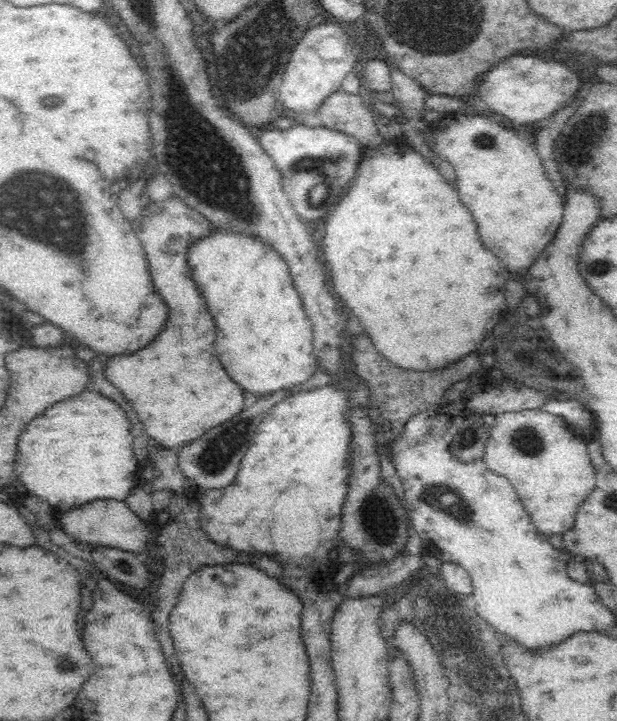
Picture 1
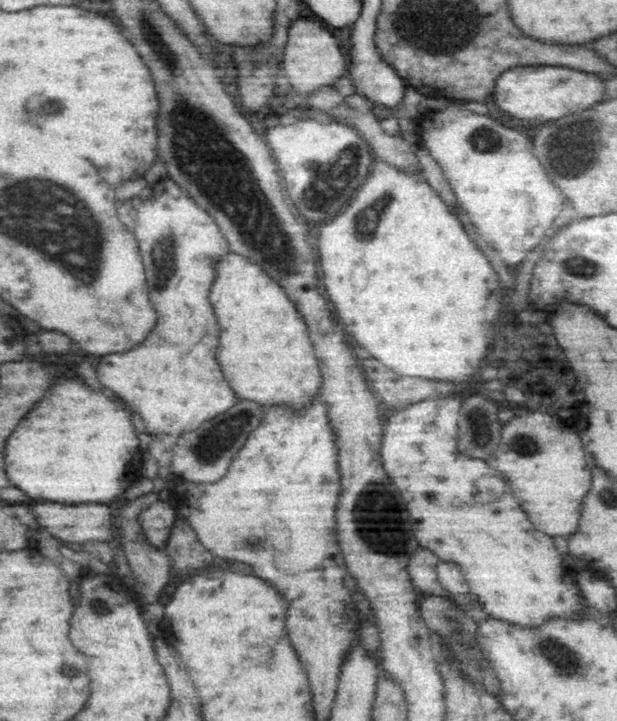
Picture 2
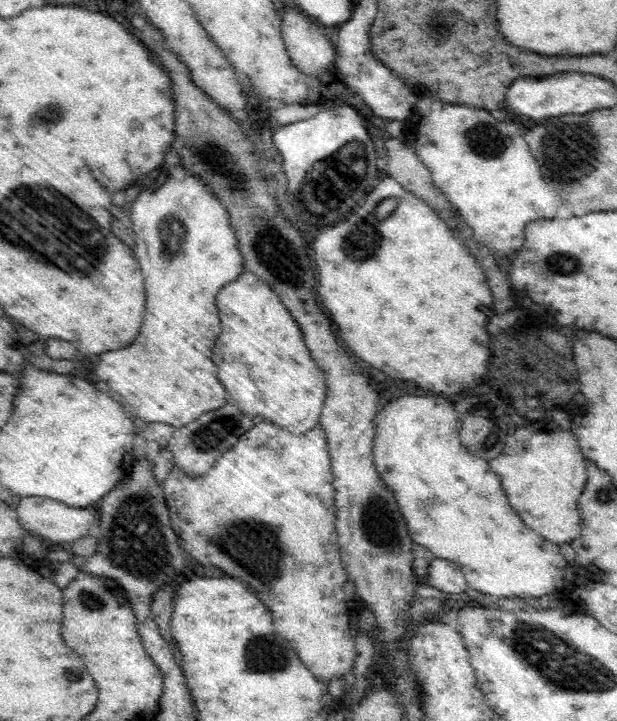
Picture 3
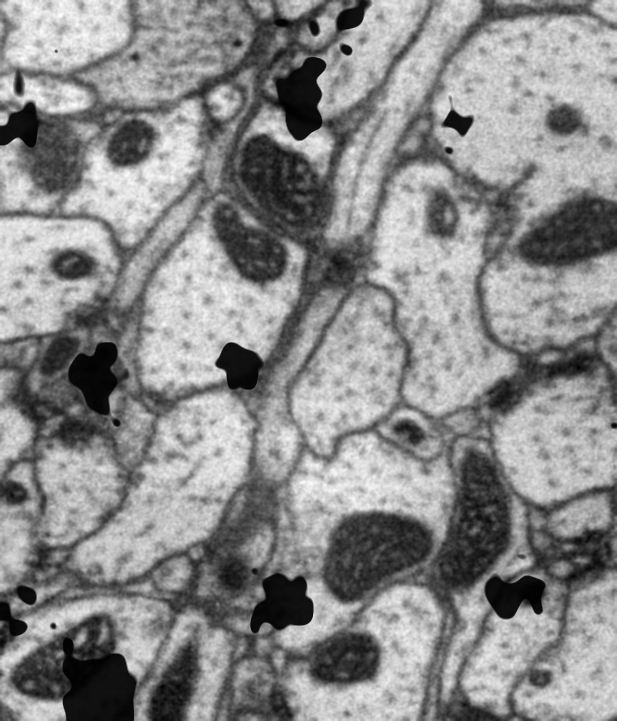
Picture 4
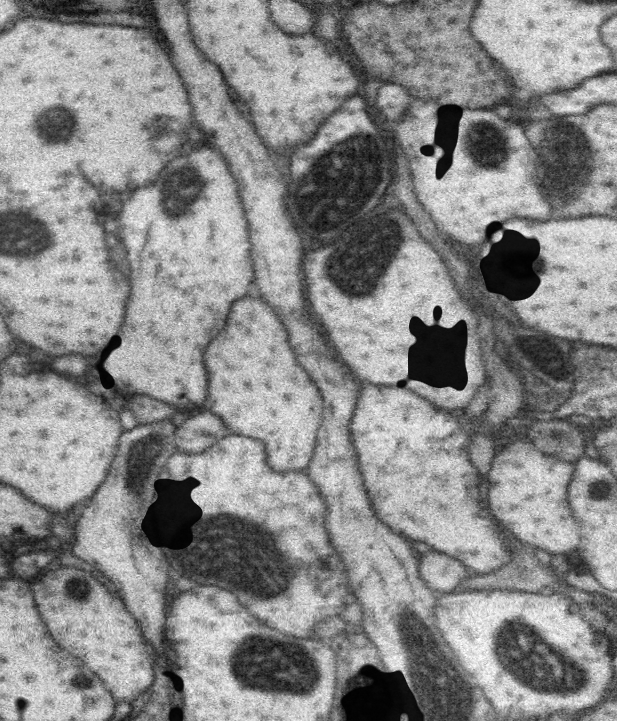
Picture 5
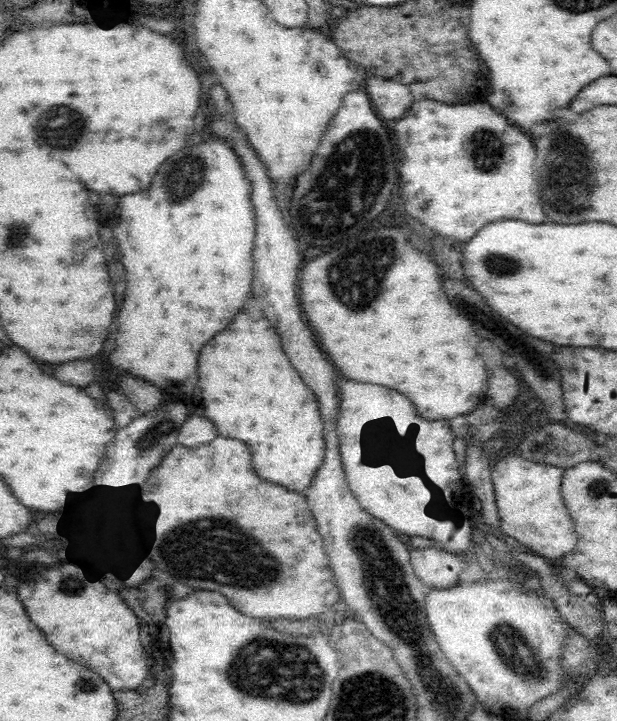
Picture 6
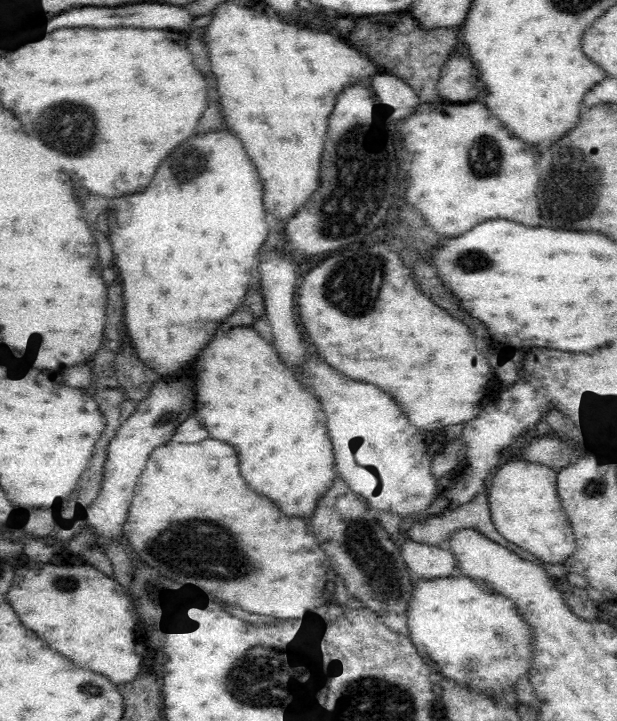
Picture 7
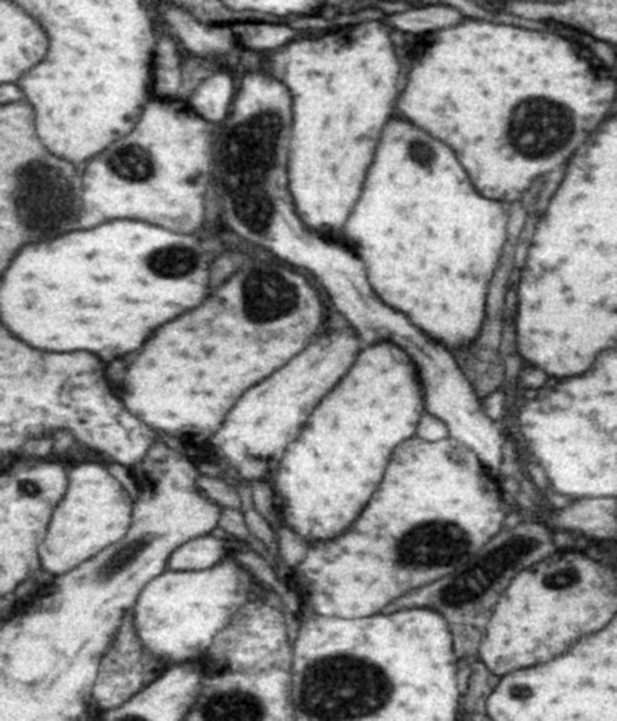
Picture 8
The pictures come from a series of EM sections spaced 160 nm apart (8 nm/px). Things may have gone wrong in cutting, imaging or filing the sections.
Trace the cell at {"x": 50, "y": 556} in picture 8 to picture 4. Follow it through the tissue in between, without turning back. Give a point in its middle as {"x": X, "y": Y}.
{"x": 81, "y": 484}

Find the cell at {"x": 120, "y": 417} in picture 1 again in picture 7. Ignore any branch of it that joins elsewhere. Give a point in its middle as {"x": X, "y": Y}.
{"x": 38, "y": 435}

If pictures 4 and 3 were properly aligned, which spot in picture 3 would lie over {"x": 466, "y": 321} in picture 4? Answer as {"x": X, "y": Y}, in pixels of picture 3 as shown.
{"x": 150, "y": 321}

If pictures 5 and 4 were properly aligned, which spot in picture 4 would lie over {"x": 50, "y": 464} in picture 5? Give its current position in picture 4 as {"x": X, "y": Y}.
{"x": 566, "y": 464}

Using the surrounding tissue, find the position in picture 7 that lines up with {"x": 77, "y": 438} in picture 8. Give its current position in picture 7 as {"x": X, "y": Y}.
{"x": 539, "y": 438}

